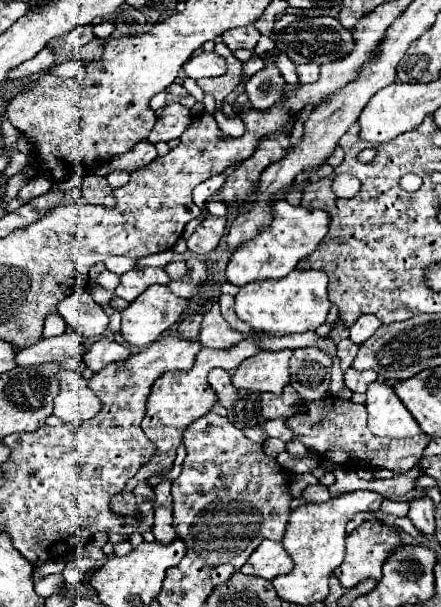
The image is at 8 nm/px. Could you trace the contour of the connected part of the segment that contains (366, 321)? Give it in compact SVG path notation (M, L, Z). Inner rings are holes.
M365 313L365 315L361 315L361 319L357 319L351 327L349 327L349 331L351 331L351 335L349 335L349 339L353 341L353 343L365 343L373 333L375 333L375 329L381 325L381 321L375 317L375 315L371 315L371 313Z

